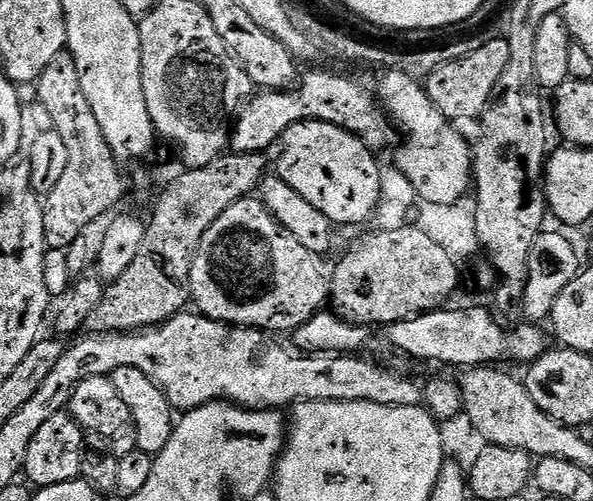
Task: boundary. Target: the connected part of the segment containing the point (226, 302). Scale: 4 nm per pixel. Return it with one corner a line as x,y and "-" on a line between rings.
254,196
243,197
236,205
230,205
211,225
210,236
219,237
215,242
204,244
191,264
189,297
200,314
226,325
261,329
271,335
300,329
309,318
328,304
329,276
323,270
324,258
309,251
302,243
289,235
262,200

